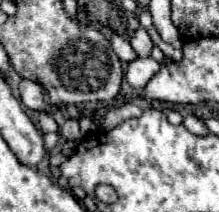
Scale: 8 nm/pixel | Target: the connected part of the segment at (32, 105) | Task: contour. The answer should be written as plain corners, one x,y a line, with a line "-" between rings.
22,80
20,86
18,86
18,92
20,92
20,100
26,108
30,108
30,110
48,110
48,106
42,98
40,84
36,84
32,80

